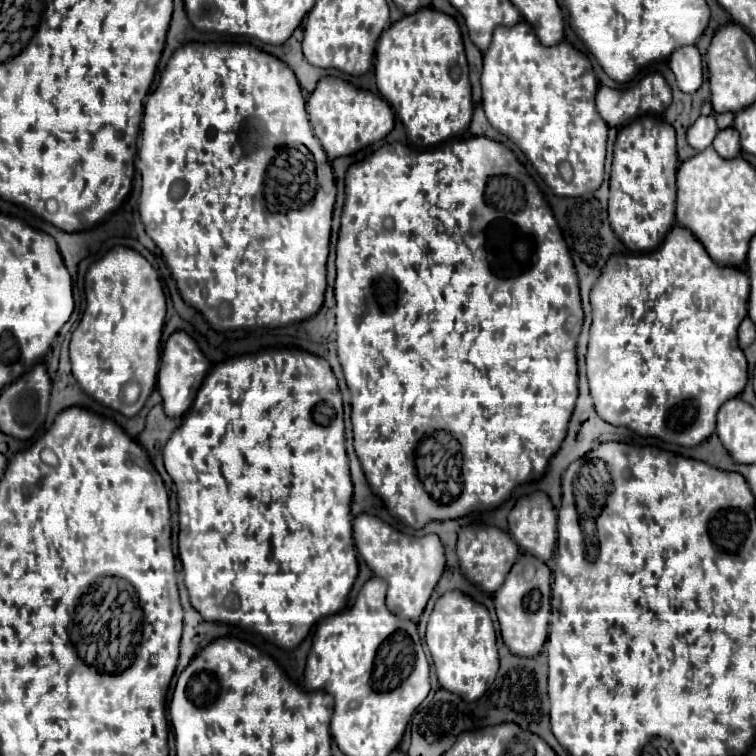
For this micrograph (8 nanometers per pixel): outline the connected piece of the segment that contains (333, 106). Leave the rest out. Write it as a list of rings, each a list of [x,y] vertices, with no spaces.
[[[323,78],[307,100],[307,112],[315,136],[323,144],[329,160],[339,156],[355,154],[357,150],[385,138],[393,130],[393,110],[385,100],[371,94],[369,90],[359,90],[341,78]]]

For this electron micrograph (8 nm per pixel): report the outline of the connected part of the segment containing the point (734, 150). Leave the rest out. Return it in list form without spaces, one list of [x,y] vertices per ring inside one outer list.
[[[725,128],[719,130],[715,140],[713,140],[713,148],[721,158],[735,158],[741,154],[741,144],[739,144],[739,136],[735,128]]]

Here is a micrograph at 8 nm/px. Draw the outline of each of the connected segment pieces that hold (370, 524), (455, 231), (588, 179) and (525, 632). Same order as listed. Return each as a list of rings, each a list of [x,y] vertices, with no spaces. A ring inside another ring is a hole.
[[[361,514],[353,520],[353,538],[357,552],[363,556],[373,574],[389,584],[387,608],[395,616],[417,622],[445,568],[445,552],[439,536],[427,534],[423,538],[411,538],[397,532],[377,516]]]
[[[471,136],[467,140],[447,140],[441,144],[435,144],[433,148],[409,148],[401,142],[393,142],[393,144],[383,144],[377,152],[373,152],[367,160],[357,162],[353,166],[349,166],[347,176],[345,176],[345,184],[347,184],[347,192],[345,192],[345,208],[343,208],[343,216],[341,216],[341,230],[339,230],[339,242],[337,242],[337,280],[335,280],[335,300],[337,300],[337,354],[339,354],[339,362],[343,366],[343,374],[347,380],[347,386],[351,390],[351,422],[353,422],[353,438],[355,438],[355,452],[357,458],[363,466],[363,472],[369,480],[371,490],[383,500],[385,508],[389,510],[389,514],[397,520],[401,520],[403,524],[411,526],[411,528],[423,528],[427,522],[431,520],[455,520],[455,518],[463,518],[471,512],[485,512],[485,510],[495,510],[499,508],[515,490],[515,486],[525,484],[525,482],[535,482],[539,480],[545,470],[547,464],[551,460],[551,456],[561,448],[561,442],[567,436],[567,424],[571,420],[573,408],[575,408],[575,400],[577,400],[577,336],[581,332],[583,326],[583,308],[581,308],[581,298],[579,298],[579,280],[577,280],[577,272],[573,268],[573,260],[569,254],[569,248],[565,248],[565,240],[561,240],[561,230],[557,228],[557,222],[553,218],[553,212],[549,208],[549,204],[545,202],[545,198],[541,196],[537,184],[531,180],[531,176],[527,174],[527,170],[523,168],[523,164],[517,162],[515,154],[505,148],[501,142],[489,140],[485,136]],[[437,432],[447,432],[451,434],[455,440],[441,440],[441,444],[437,444],[437,440],[429,440],[429,456],[425,456],[425,460],[417,460],[417,470],[415,470],[415,448],[417,444],[427,438],[433,436]],[[417,476],[425,476],[425,488],[421,484],[421,480]],[[449,492],[461,492],[457,500],[453,500],[451,504],[445,504],[445,500],[449,500]]]
[[[521,20],[511,28],[495,28],[489,50],[483,54],[483,110],[489,124],[505,134],[513,144],[521,148],[521,152],[529,158],[539,176],[547,182],[547,186],[561,196],[583,196],[587,192],[595,192],[603,182],[603,162],[605,162],[607,144],[607,124],[601,120],[595,108],[595,92],[597,78],[593,66],[585,54],[575,50],[569,42],[561,42],[555,46],[543,46],[533,28]],[[561,162],[569,162],[573,168],[573,176],[563,172]]]
[[[521,554],[511,568],[505,584],[495,592],[495,612],[501,626],[501,638],[515,656],[533,658],[543,650],[551,616],[551,570],[535,556]]]

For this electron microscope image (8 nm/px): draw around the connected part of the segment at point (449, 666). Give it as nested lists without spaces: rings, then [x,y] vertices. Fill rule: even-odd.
[[[445,592],[431,612],[425,642],[429,646],[437,680],[443,690],[461,696],[467,702],[473,702],[485,694],[489,684],[495,680],[499,670],[497,646],[495,646],[495,628],[491,616],[483,604],[473,602],[461,592]]]

